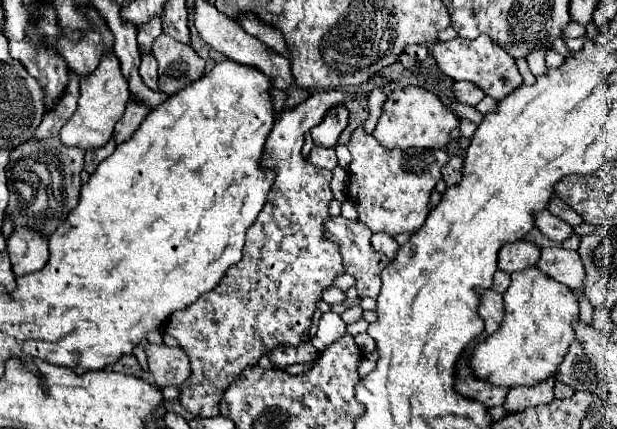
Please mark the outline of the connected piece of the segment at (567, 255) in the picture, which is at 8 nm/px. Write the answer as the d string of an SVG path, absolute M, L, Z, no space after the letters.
M543 248L537 268L569 288L583 288L585 270L577 252L565 248Z

